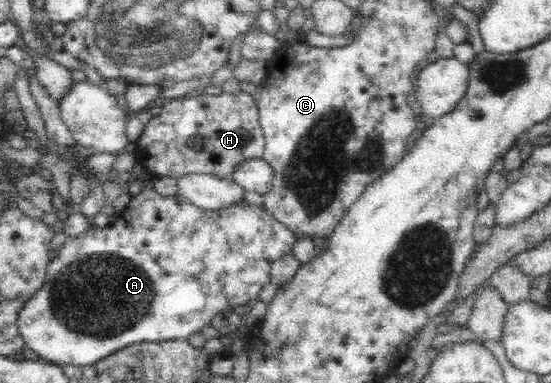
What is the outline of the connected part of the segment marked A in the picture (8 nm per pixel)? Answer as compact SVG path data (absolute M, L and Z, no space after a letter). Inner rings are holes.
M152 178L145 181L144 188L131 198L125 208L110 219L103 227L92 225L89 230L77 236L69 236L60 246L57 252L53 252L49 266L46 270L46 282L39 291L19 310L17 316L17 329L19 335L37 358L59 365L75 365L78 367L93 366L103 358L125 349L125 346L139 342L160 342L180 339L189 339L195 332L203 332L205 326L211 325L217 314L235 307L250 305L259 301L259 295L265 285L271 282L272 262L281 258L287 250L292 250L295 244L295 235L281 222L275 220L265 208L259 207L245 200L226 206L225 208L212 211L204 211L191 204L181 194L174 196L162 196L155 191Z

